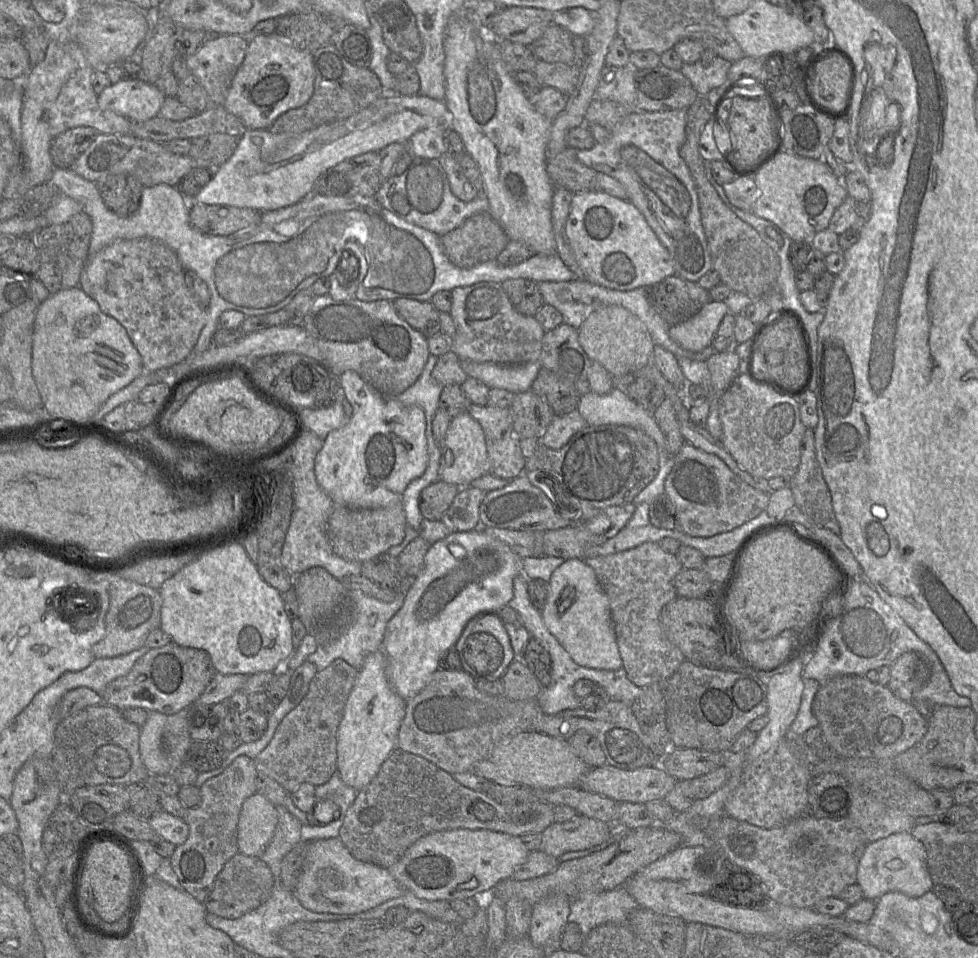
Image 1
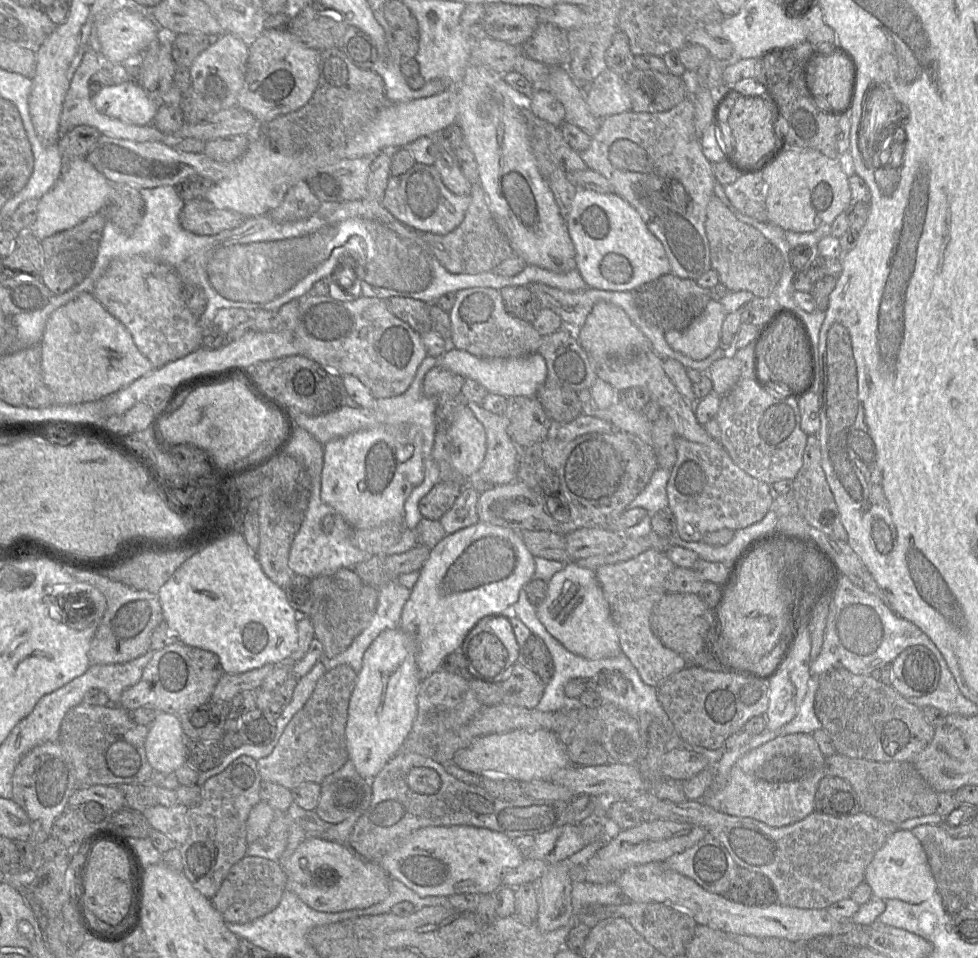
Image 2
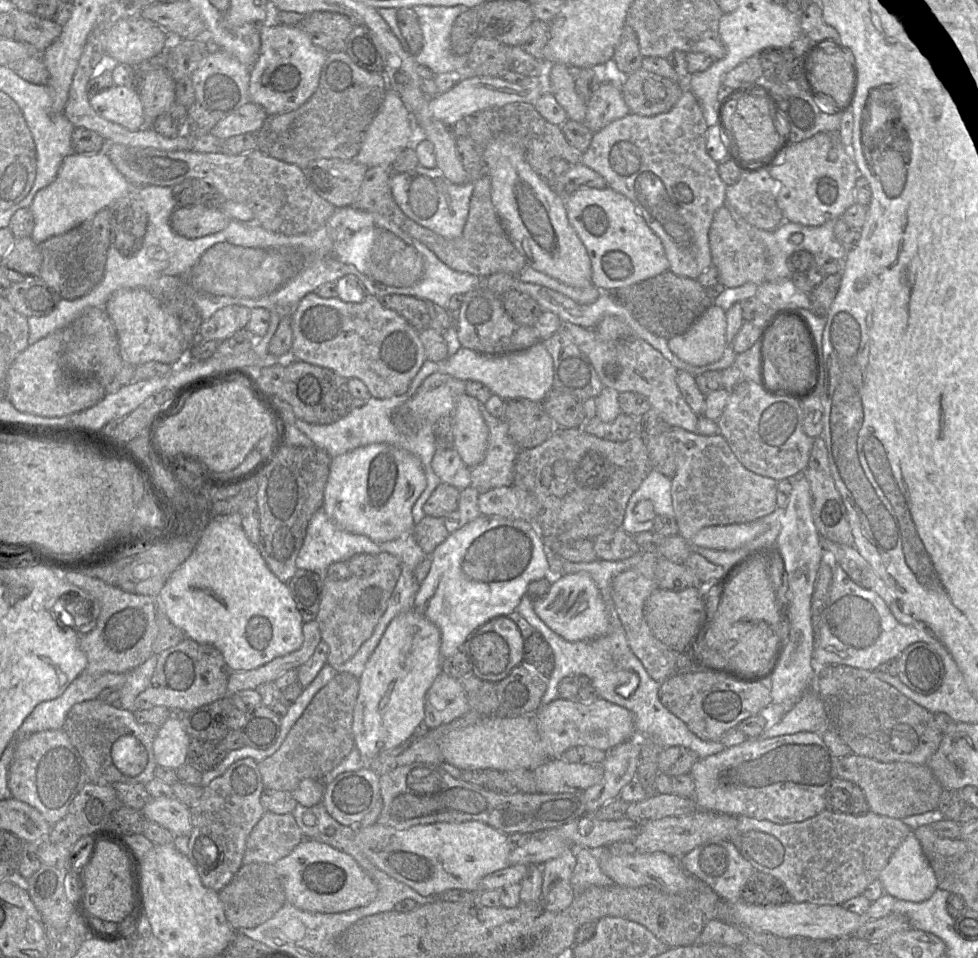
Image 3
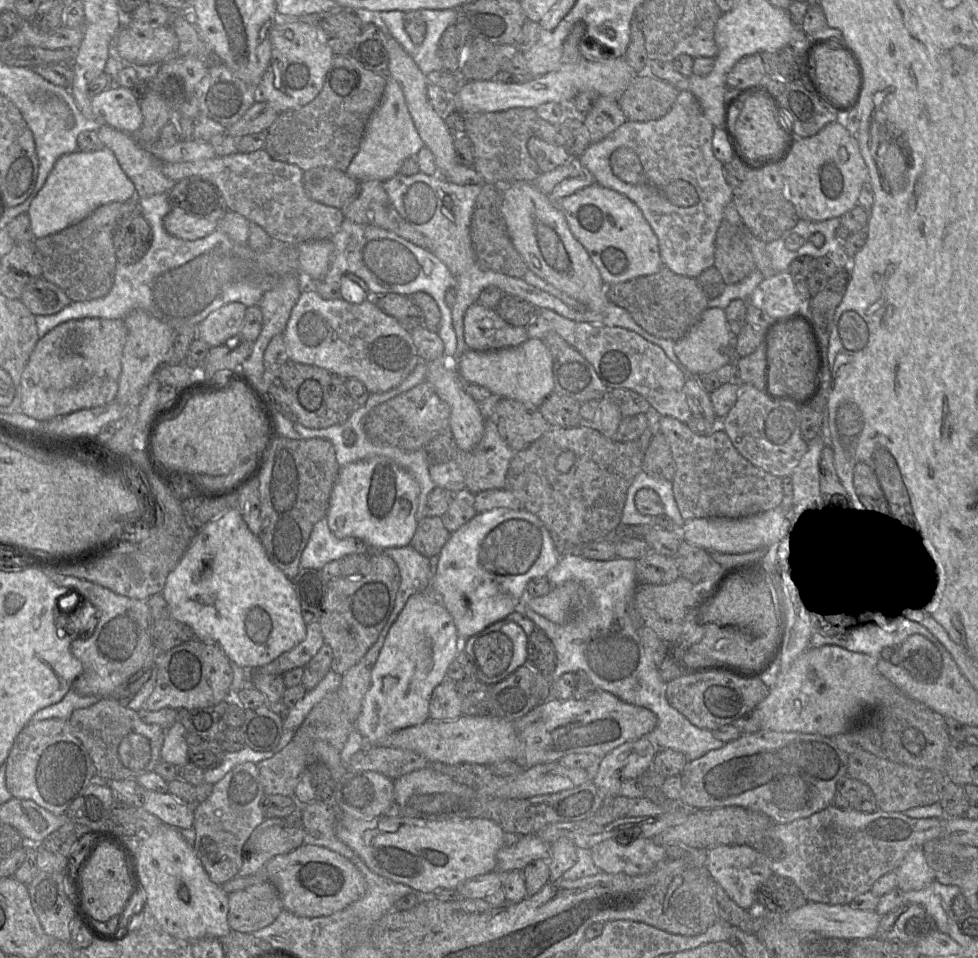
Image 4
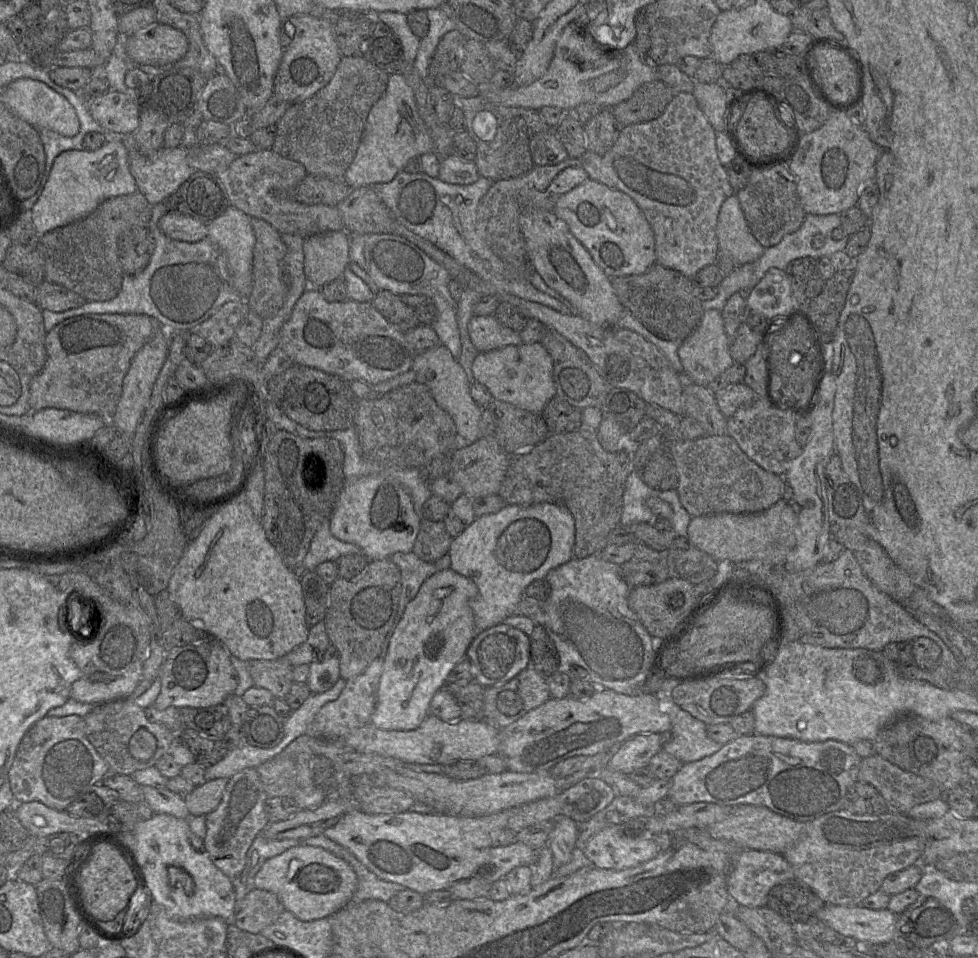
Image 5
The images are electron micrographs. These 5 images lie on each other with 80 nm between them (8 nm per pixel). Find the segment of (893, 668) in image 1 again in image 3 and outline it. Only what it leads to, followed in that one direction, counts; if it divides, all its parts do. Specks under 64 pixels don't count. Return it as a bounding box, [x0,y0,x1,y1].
[898,642,944,694]

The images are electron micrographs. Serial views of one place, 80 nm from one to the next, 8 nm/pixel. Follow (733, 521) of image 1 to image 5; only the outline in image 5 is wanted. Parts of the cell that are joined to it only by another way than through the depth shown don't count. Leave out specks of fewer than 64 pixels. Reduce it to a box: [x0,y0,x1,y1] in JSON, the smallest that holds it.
[646,403,784,518]

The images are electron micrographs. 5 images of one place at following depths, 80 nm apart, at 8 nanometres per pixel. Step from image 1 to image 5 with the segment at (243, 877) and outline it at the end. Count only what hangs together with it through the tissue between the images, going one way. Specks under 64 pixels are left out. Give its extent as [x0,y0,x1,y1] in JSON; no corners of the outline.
[234,888,284,934]

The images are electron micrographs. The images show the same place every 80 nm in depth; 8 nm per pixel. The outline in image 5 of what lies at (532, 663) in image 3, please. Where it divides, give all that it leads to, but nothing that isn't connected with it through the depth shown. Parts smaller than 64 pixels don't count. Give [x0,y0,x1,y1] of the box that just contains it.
[530,625,559,678]

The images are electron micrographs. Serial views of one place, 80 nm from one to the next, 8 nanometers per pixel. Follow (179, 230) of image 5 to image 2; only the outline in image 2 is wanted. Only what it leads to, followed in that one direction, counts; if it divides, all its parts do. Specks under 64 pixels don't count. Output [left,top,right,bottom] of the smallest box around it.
[180,199,246,235]

